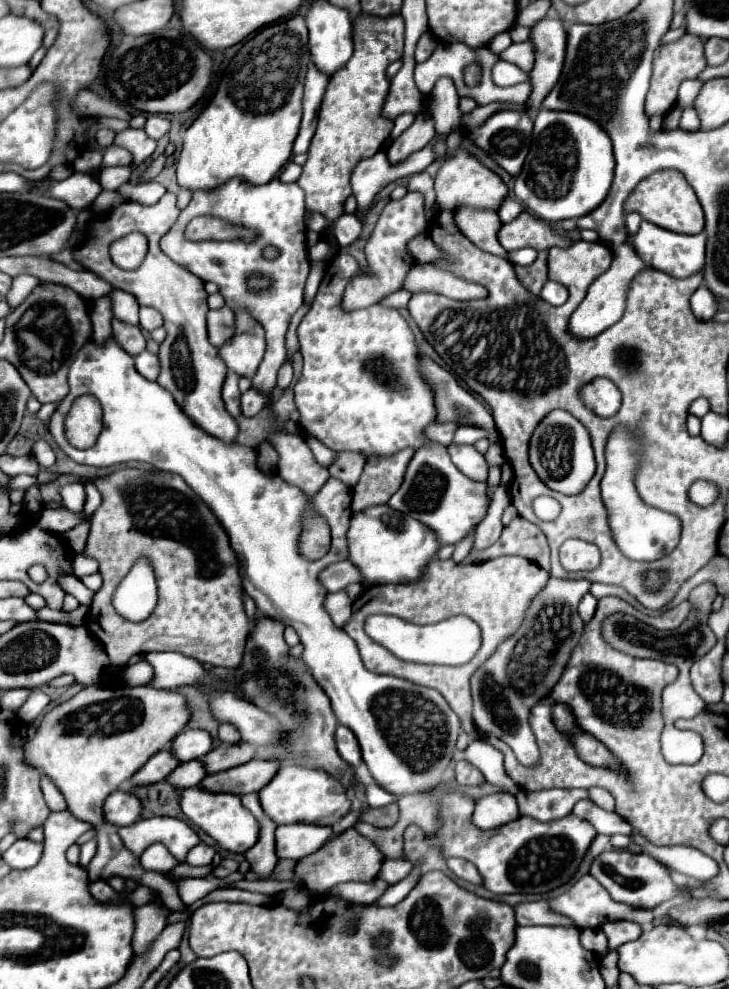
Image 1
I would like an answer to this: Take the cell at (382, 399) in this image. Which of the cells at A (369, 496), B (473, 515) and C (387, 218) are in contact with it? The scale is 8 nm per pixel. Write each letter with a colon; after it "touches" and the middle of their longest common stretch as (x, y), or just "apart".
A: touches (391, 454)
B: touches (423, 446)
C: touches (344, 291)

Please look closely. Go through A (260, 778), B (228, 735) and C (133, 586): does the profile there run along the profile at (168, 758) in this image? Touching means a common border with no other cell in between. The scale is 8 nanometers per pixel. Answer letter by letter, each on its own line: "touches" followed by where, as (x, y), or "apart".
A: apart
B: apart
C: apart

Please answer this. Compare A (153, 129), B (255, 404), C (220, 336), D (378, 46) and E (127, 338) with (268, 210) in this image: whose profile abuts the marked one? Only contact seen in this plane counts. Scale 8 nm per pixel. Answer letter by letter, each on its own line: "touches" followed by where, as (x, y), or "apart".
A: apart
B: touches (259, 392)
C: touches (230, 308)
D: touches (303, 195)
E: apart

